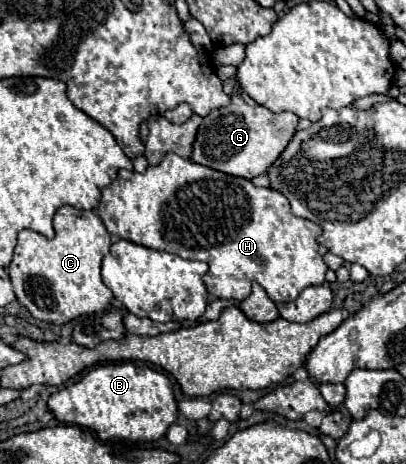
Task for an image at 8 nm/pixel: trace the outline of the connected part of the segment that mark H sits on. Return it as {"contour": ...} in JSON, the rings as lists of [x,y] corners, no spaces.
{"contour":[[[169,153],[159,165],[149,165],[145,173],[121,169],[117,179],[101,191],[97,215],[111,235],[141,243],[151,249],[173,253],[183,259],[207,261],[209,271],[205,275],[205,285],[207,291],[217,299],[243,301],[249,297],[251,285],[259,283],[271,301],[283,303],[297,299],[305,287],[325,283],[327,265],[317,251],[317,237],[321,235],[321,227],[307,219],[295,217],[283,193],[255,187],[249,179],[223,175],[175,153]]]}

